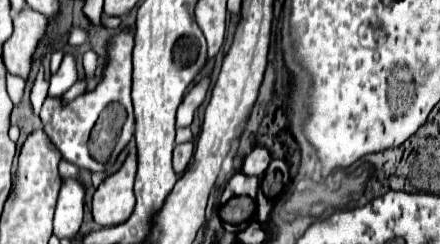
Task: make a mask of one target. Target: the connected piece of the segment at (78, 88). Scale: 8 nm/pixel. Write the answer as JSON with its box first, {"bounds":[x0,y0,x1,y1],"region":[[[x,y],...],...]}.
{"bounds":[62,80,87,104],"region":[[[85,80],[77,81],[65,94],[63,94],[62,96],[63,102],[67,104],[67,102],[70,102],[78,95],[81,95],[84,92],[86,92],[86,85],[87,84]]]}

